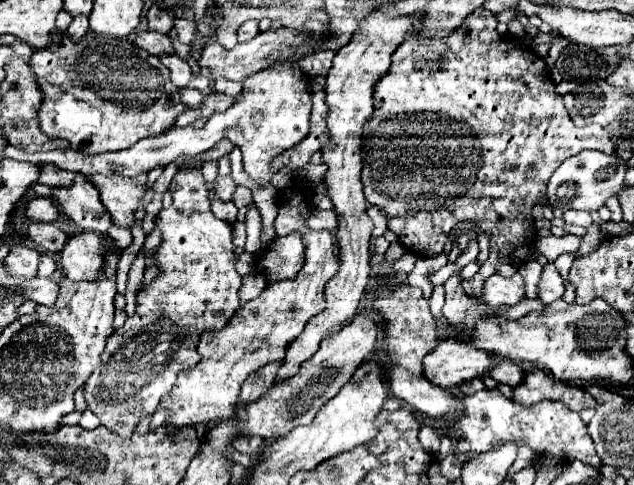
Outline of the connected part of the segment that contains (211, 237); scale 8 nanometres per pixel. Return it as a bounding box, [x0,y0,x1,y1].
[84,170,242,438]

